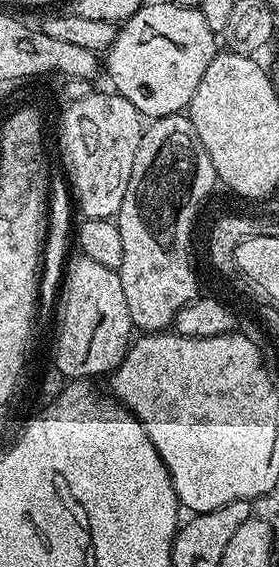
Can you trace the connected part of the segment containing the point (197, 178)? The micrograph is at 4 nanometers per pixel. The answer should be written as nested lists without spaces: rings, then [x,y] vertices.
[[[188,114],[164,115],[142,130],[135,165],[131,165],[131,181],[127,181],[123,205],[119,205],[115,216],[119,237],[123,240],[123,261],[119,268],[123,297],[127,297],[127,309],[138,332],[161,333],[172,328],[179,309],[198,298],[197,275],[189,253],[192,238],[189,226],[198,221],[199,205],[210,198],[213,186],[218,183],[211,157],[207,157],[207,149],[203,149],[203,141],[199,141],[199,133],[195,133]]]

